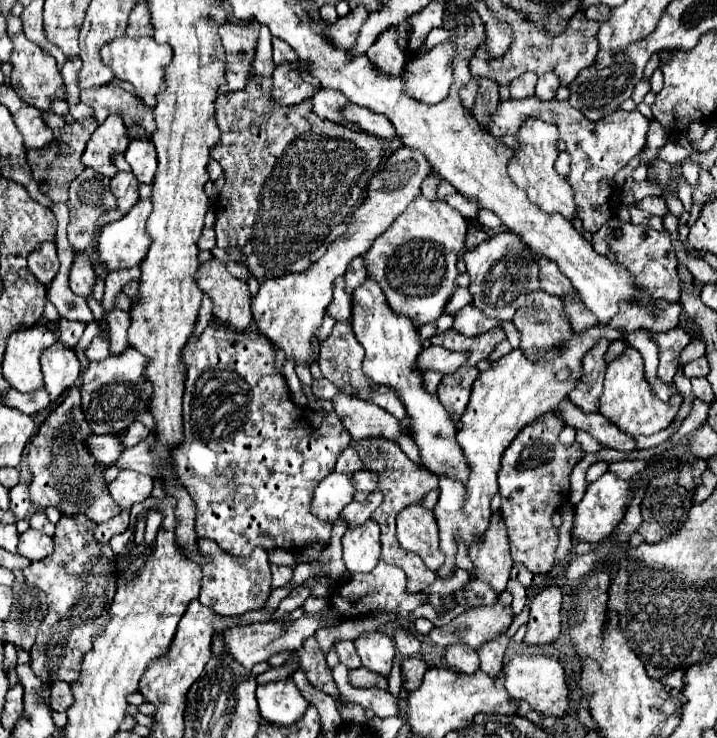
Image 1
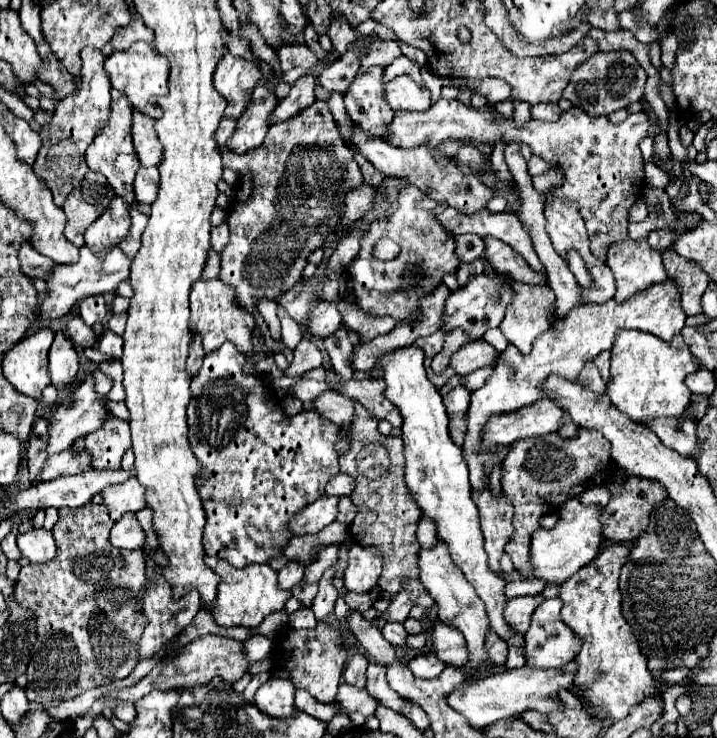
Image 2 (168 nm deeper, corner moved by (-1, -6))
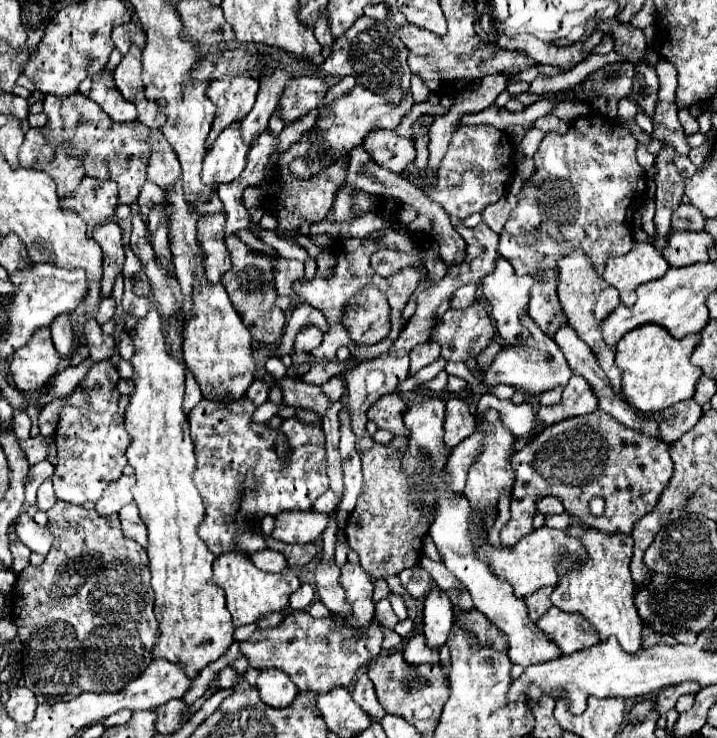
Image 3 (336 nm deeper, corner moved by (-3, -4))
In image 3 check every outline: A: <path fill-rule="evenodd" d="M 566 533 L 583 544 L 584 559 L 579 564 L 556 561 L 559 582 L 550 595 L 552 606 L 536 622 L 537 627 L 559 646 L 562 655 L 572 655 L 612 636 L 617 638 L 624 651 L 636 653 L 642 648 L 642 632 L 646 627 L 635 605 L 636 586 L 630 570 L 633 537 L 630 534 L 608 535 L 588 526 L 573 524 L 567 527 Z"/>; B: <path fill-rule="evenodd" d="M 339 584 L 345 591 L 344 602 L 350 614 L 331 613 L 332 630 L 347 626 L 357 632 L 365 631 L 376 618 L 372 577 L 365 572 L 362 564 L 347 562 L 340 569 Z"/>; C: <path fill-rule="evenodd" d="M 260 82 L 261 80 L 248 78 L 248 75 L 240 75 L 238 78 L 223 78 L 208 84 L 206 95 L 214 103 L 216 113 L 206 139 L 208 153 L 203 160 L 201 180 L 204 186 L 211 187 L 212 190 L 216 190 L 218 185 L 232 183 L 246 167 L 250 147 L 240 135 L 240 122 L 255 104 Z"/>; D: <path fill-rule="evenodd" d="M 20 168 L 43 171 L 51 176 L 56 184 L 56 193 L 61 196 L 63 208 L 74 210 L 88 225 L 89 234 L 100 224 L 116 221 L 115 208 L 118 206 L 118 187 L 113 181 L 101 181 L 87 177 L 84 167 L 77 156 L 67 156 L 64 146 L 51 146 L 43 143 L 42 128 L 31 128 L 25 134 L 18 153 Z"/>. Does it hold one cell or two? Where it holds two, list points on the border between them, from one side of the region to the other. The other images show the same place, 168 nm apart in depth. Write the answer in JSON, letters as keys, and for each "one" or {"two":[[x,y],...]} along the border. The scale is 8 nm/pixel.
{"A":{"two":[[552,606],[557,606],[567,612],[578,612],[596,630],[601,642]]},"B":"one","C":{"two":[[239,122],[236,121],[229,125],[214,140],[209,150]]},"D":{"two":[[85,175],[70,193],[61,197]]}}

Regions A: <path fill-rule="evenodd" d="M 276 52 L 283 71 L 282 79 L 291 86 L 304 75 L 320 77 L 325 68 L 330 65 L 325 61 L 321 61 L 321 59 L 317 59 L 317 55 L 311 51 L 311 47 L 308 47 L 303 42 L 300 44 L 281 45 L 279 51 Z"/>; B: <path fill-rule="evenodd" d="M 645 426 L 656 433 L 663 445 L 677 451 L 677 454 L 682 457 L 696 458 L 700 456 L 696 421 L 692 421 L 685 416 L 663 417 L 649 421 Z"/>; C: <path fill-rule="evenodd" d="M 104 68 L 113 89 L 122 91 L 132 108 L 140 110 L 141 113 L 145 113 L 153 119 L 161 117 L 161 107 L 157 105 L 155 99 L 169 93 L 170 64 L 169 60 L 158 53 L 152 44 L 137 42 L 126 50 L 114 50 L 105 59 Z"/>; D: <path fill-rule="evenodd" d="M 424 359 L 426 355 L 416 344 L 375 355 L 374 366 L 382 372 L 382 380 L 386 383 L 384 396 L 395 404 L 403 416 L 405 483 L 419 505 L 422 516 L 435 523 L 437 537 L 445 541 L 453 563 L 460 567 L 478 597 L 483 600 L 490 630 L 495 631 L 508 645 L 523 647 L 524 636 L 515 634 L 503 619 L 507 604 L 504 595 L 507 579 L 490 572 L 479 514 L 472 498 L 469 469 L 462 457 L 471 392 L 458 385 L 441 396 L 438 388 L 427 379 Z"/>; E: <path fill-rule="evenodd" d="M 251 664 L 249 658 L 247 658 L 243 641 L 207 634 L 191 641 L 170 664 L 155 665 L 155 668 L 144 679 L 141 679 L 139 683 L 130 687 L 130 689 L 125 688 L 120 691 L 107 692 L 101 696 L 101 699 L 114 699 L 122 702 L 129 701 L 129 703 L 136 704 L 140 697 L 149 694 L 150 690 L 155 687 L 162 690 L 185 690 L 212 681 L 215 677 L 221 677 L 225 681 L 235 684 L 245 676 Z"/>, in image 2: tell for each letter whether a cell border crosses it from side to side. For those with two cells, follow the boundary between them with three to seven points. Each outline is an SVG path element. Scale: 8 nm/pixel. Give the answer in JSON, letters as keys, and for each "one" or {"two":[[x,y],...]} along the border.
{"A":"one","B":"one","C":"one","D":{"two":[[442,396],[442,404],[448,418],[448,433],[452,440],[461,446]]},"E":"one"}

